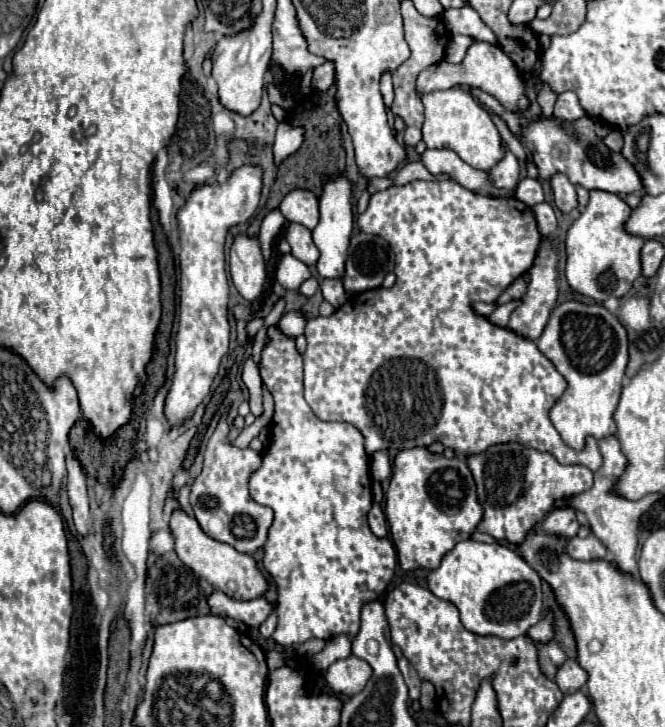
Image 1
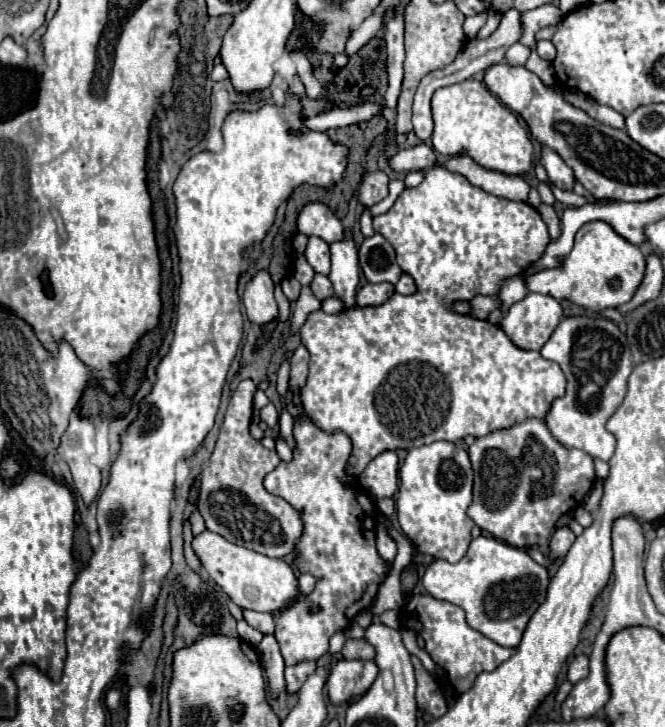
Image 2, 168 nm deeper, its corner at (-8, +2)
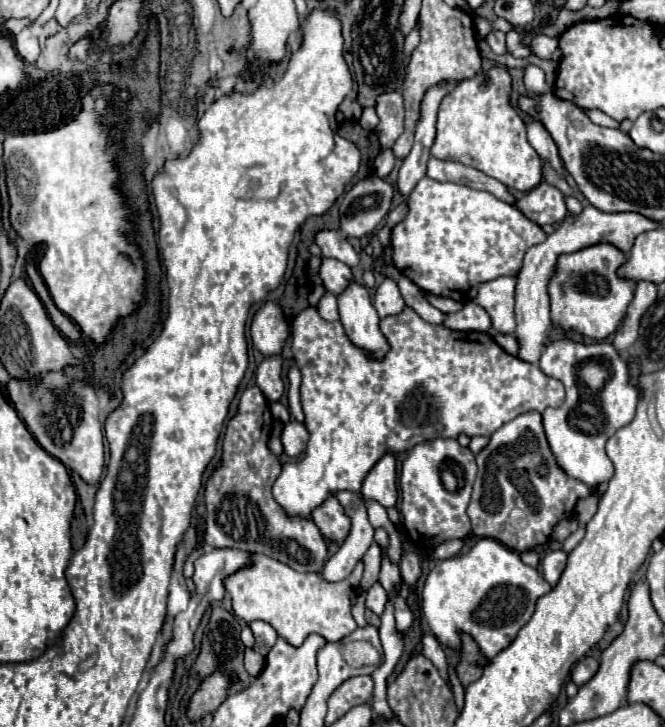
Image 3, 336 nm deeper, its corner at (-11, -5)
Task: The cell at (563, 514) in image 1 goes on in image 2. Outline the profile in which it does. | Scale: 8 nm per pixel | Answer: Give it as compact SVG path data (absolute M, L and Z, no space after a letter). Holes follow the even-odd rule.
M564 526L564 528L558 528L556 532L554 532L554 536L550 538L550 556L552 558L556 558L556 560L562 560L564 556L566 556L566 552L570 550L570 546L572 546L572 542L574 542L574 532L568 528L568 526Z

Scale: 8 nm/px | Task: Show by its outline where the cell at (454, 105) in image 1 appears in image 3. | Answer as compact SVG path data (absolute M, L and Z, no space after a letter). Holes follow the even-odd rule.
M491 67L489 71L481 71L475 77L461 81L449 95L443 97L439 105L437 137L431 147L431 155L437 159L459 161L463 165L475 167L485 175L499 179L509 189L531 191L541 183L541 159L527 141L527 127L519 117L519 113L511 107L509 93L511 93L511 77L503 67Z

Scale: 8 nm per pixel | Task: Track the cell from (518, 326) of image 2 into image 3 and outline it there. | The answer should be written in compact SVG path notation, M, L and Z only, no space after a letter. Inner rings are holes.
M497 331L495 333L495 341L507 351L507 353L511 353L511 355L517 355L519 353L519 341L513 337L513 335L503 335L501 331Z

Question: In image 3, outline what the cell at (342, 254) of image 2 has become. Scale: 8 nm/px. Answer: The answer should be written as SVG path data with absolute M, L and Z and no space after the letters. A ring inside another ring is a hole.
M351 281L337 295L337 303L347 337L357 347L369 349L375 353L377 359L381 359L389 349L389 345L379 331L379 315L371 305L367 289L357 281Z

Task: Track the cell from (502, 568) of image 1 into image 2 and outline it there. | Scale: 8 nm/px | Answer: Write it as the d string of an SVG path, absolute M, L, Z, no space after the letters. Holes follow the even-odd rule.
M488 536L474 538L466 556L456 564L434 560L422 578L424 590L432 598L460 606L474 630L504 648L514 648L520 642L530 616L544 602L548 582L546 568L536 564L524 550Z

